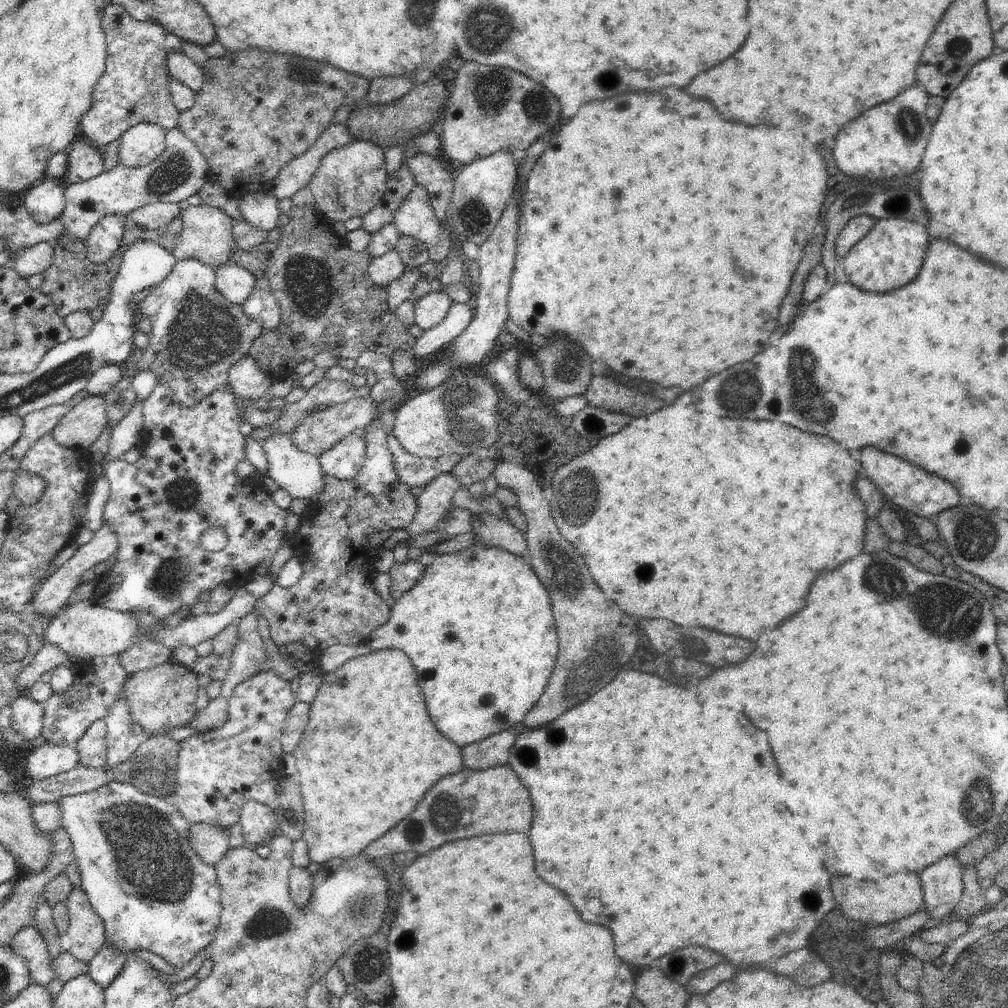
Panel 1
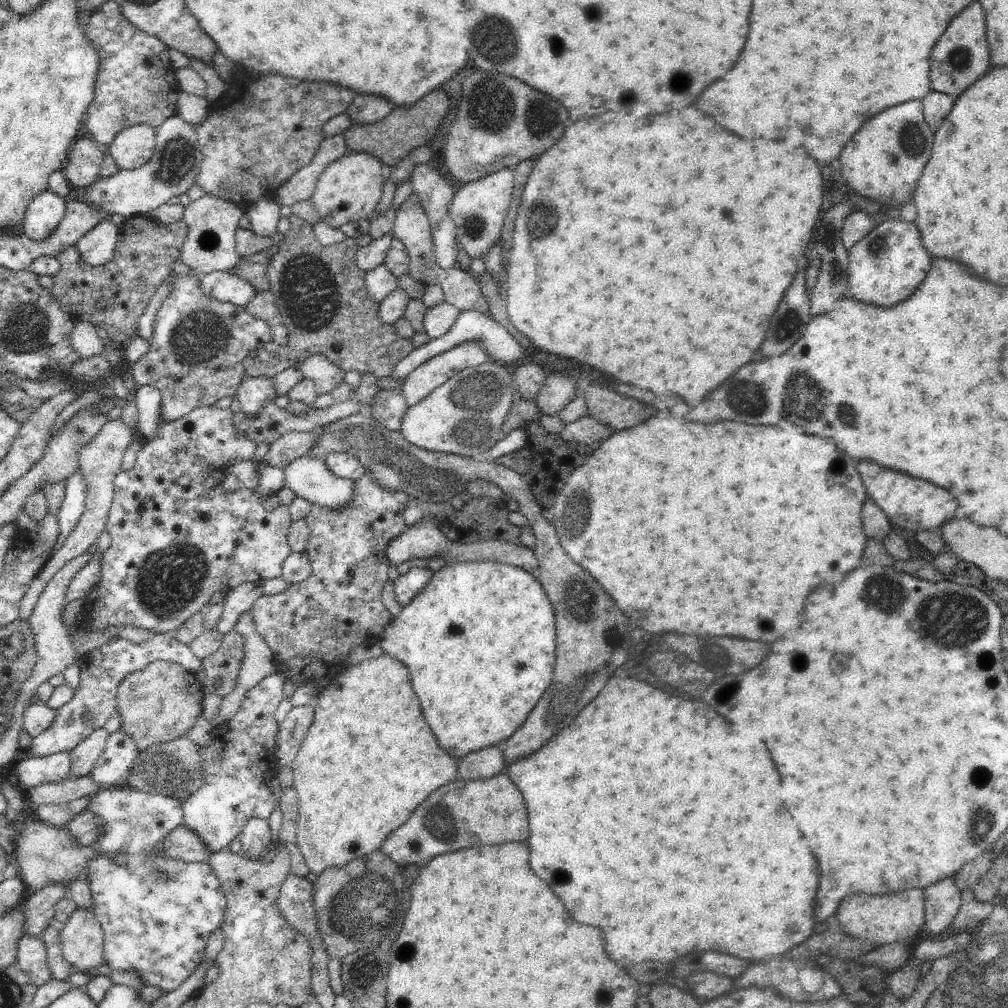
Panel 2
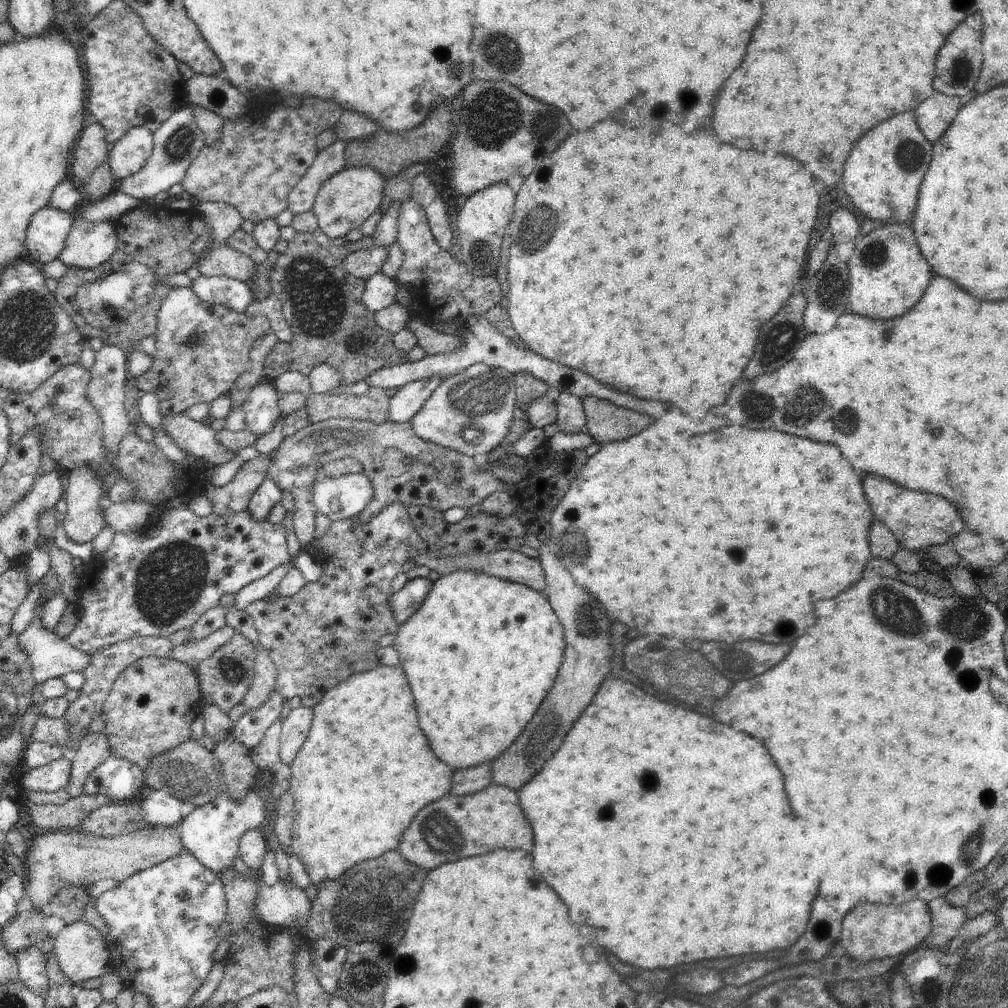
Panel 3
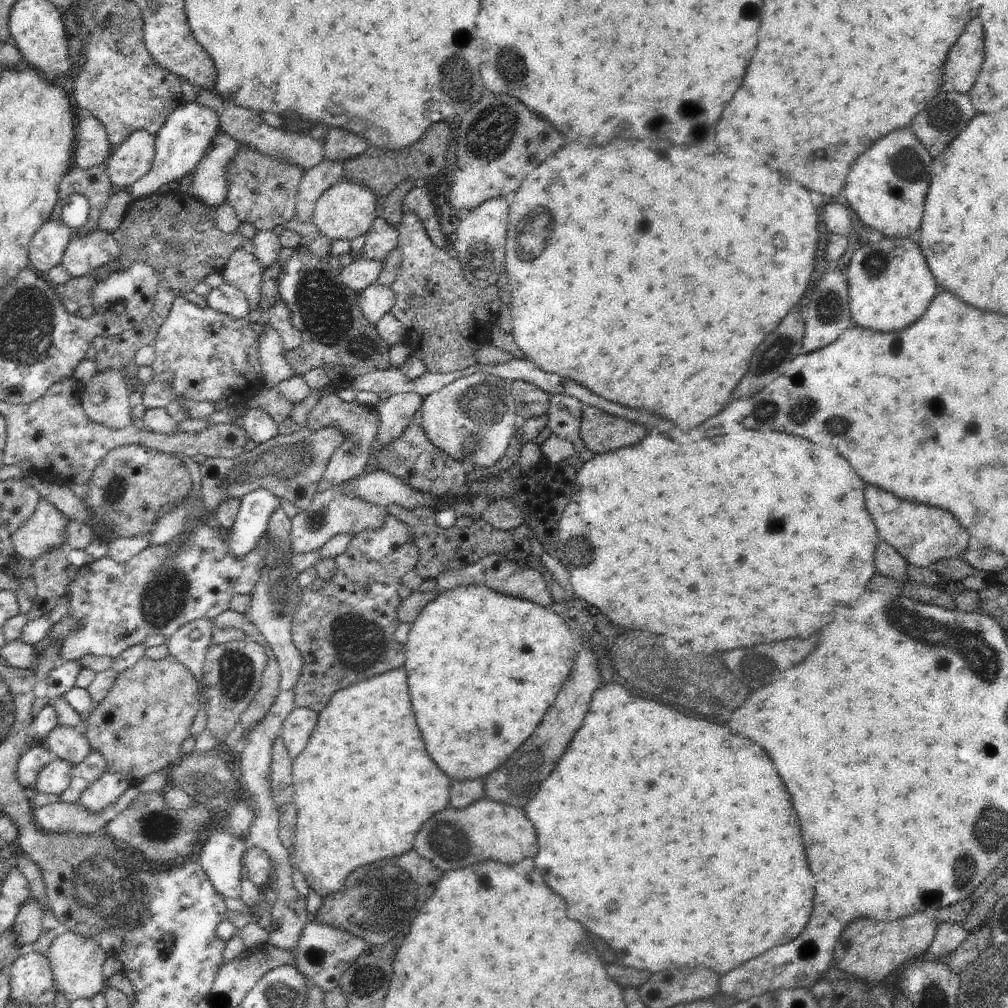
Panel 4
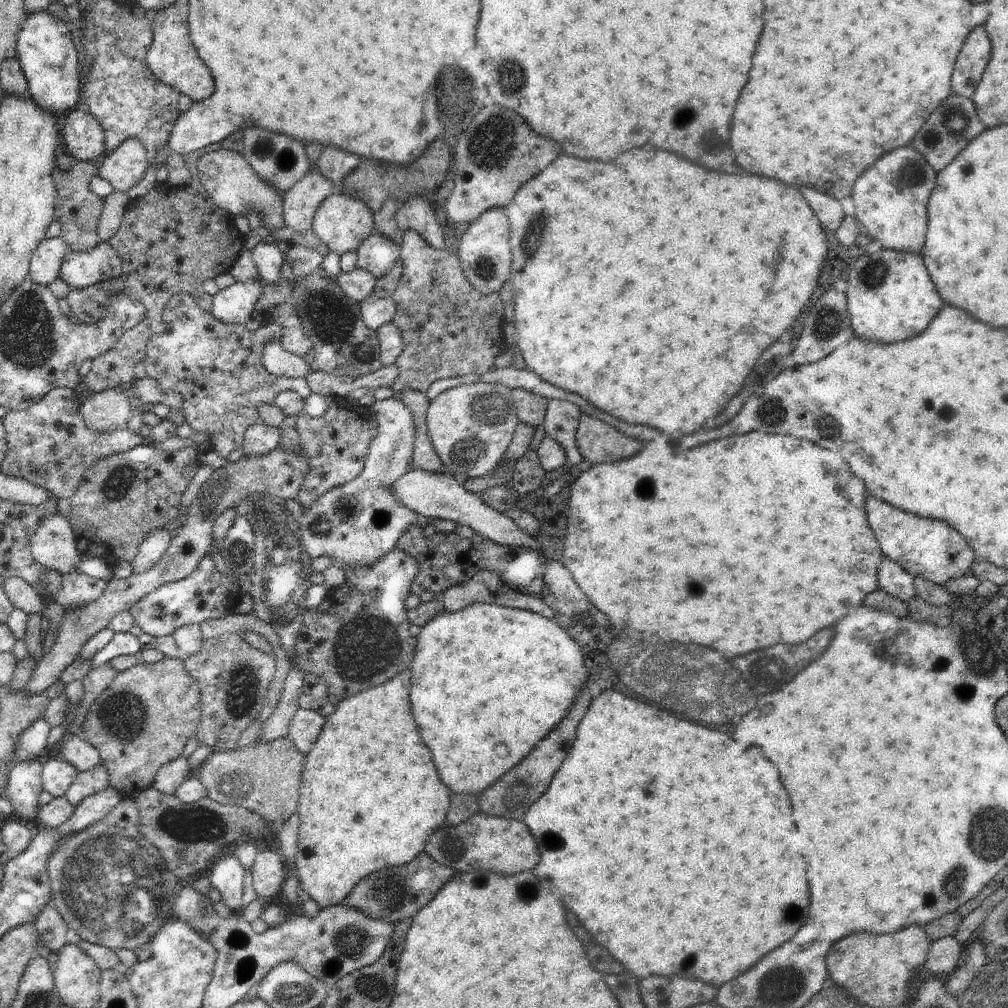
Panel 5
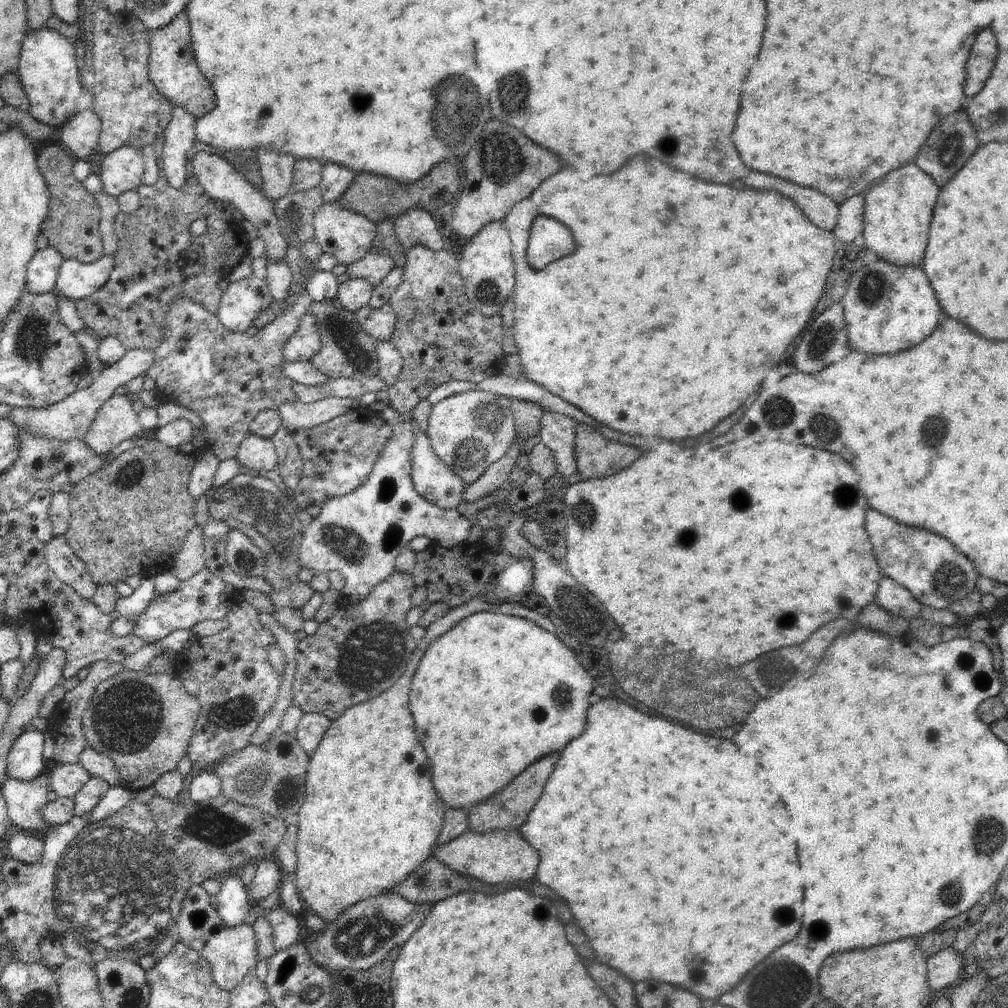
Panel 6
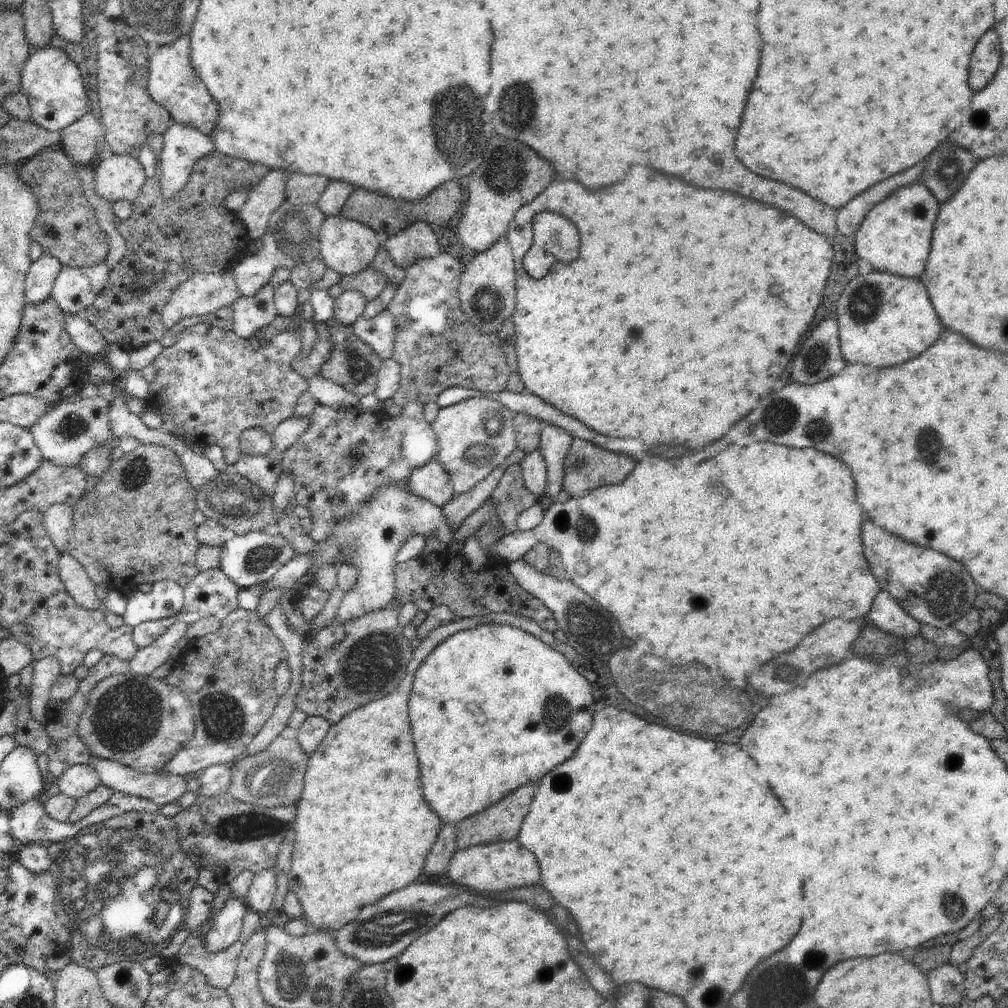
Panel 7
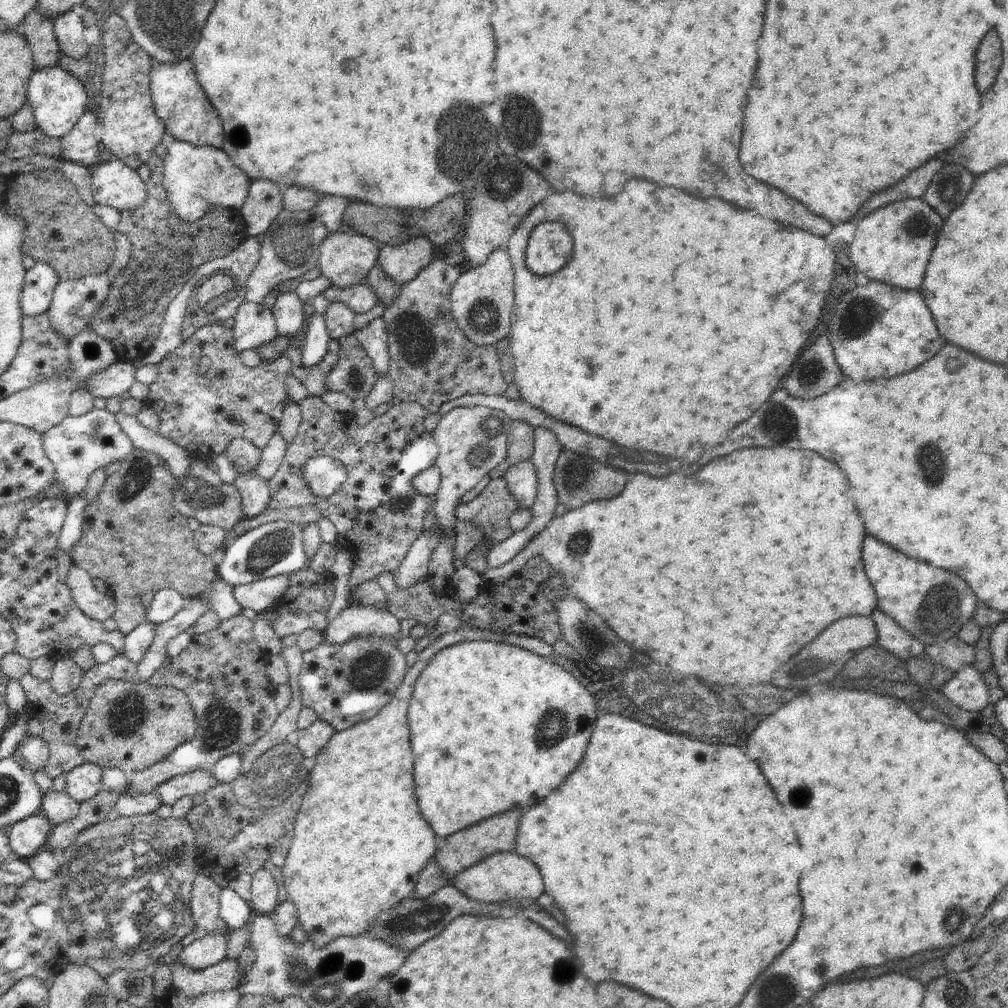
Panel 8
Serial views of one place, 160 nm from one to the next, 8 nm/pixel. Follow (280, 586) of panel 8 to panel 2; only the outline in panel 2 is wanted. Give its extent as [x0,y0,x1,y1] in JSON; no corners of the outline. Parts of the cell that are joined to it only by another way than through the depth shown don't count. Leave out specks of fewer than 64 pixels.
[215,342,490,635]

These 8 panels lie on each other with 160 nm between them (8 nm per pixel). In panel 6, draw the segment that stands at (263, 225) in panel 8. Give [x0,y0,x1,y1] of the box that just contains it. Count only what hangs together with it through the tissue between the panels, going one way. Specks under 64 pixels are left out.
[254,149,297,203]

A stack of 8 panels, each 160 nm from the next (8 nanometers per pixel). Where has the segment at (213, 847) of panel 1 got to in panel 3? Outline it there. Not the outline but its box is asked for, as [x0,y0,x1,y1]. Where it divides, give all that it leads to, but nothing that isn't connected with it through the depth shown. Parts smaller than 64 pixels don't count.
[25,826,186,912]

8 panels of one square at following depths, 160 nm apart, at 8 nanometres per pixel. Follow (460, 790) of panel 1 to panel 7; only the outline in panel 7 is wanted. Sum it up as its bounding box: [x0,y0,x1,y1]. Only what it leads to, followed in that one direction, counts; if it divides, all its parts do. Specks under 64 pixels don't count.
[447,839,540,892]

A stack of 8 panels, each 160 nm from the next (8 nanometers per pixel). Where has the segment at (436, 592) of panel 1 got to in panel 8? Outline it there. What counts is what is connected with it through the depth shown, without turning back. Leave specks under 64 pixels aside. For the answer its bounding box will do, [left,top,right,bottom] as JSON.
[407,641,598,838]

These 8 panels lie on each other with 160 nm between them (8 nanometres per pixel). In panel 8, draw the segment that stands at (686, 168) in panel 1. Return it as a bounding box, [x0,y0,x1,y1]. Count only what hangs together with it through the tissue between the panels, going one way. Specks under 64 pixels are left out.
[507,180,836,464]

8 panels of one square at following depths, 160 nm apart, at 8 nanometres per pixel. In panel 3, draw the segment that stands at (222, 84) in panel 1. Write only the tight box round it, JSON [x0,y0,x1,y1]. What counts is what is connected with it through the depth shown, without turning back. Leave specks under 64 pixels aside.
[182,94,343,225]

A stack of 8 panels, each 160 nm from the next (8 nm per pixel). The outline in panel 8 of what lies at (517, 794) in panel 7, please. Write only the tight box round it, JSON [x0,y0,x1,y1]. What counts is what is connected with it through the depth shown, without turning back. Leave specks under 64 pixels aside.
[435,809,523,884]

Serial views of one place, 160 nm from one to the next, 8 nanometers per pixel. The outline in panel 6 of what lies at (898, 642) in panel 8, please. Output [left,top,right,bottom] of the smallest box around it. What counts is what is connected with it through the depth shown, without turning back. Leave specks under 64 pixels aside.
[875,577,922,622]

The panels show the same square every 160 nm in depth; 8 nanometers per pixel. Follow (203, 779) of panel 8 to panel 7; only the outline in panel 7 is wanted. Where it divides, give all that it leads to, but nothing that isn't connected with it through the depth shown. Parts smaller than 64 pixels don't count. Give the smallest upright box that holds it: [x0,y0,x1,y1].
[90,757,187,808]

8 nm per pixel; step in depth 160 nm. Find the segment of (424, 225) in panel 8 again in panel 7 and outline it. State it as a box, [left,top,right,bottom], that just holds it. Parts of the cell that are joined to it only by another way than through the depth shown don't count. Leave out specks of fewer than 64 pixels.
[341,178,464,237]

